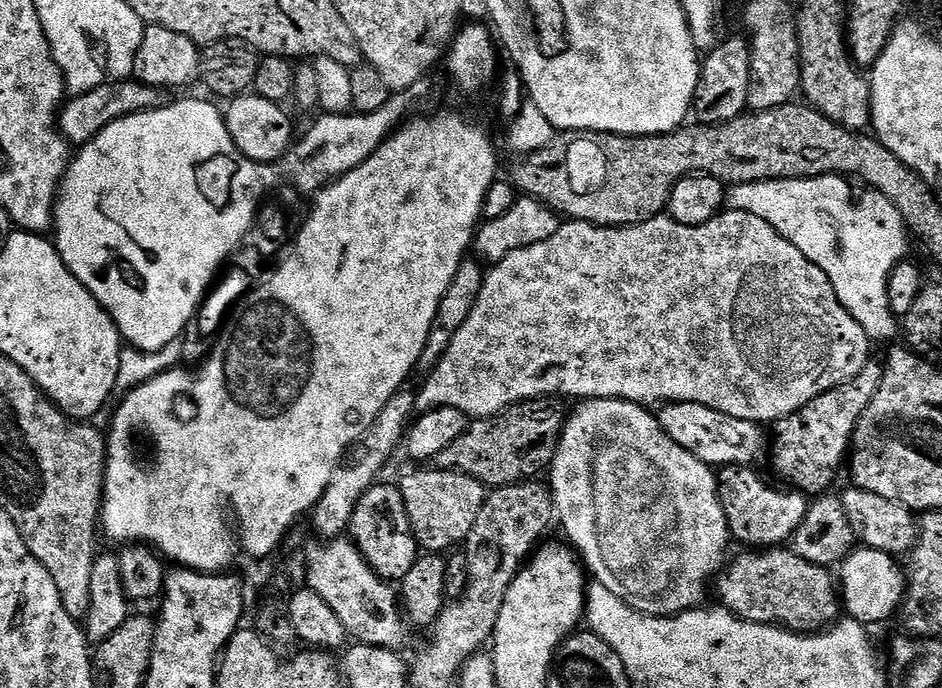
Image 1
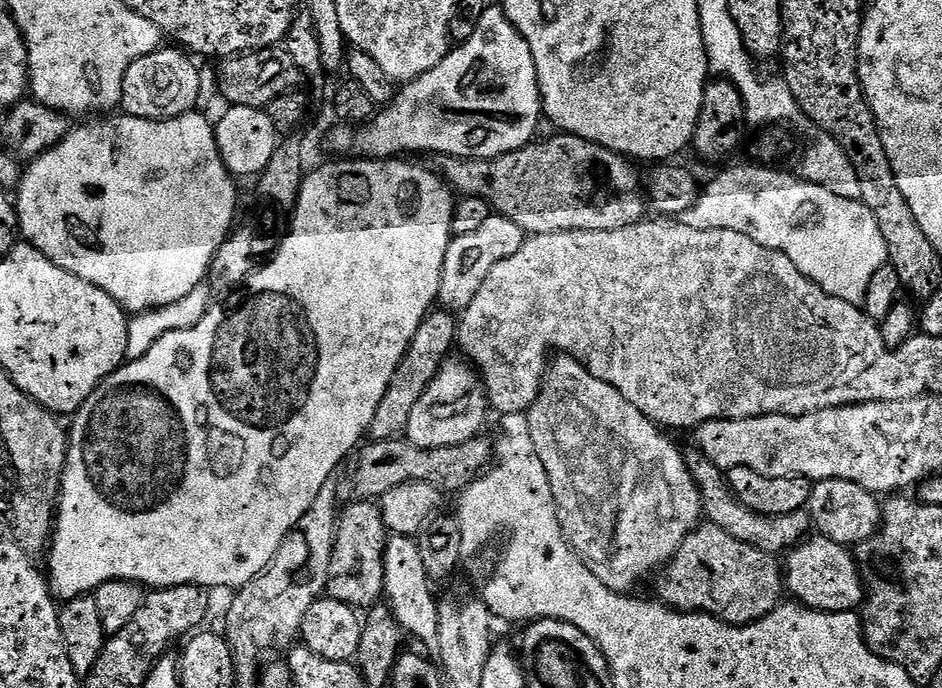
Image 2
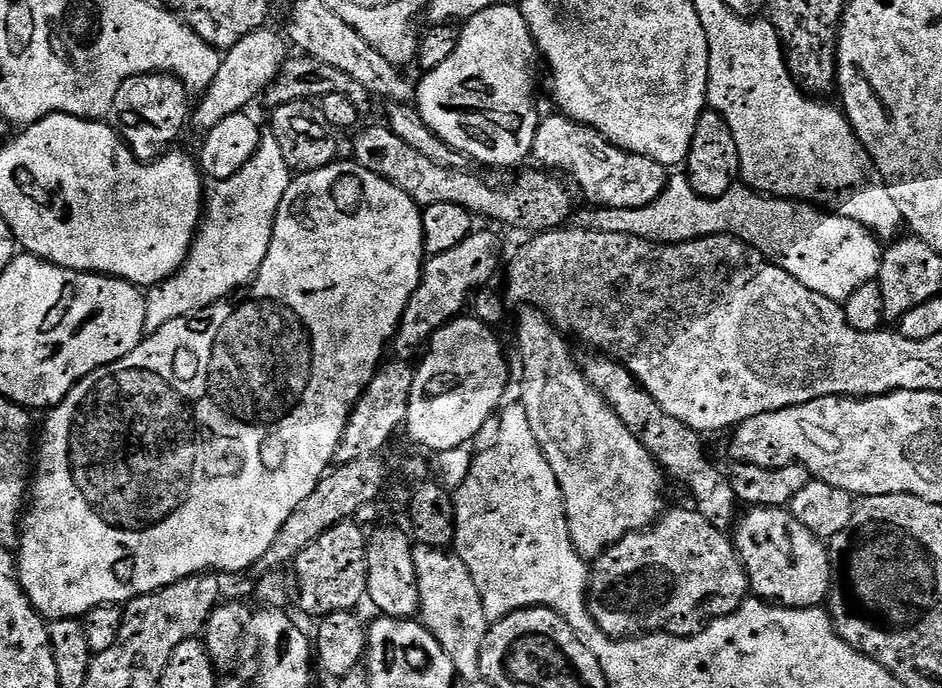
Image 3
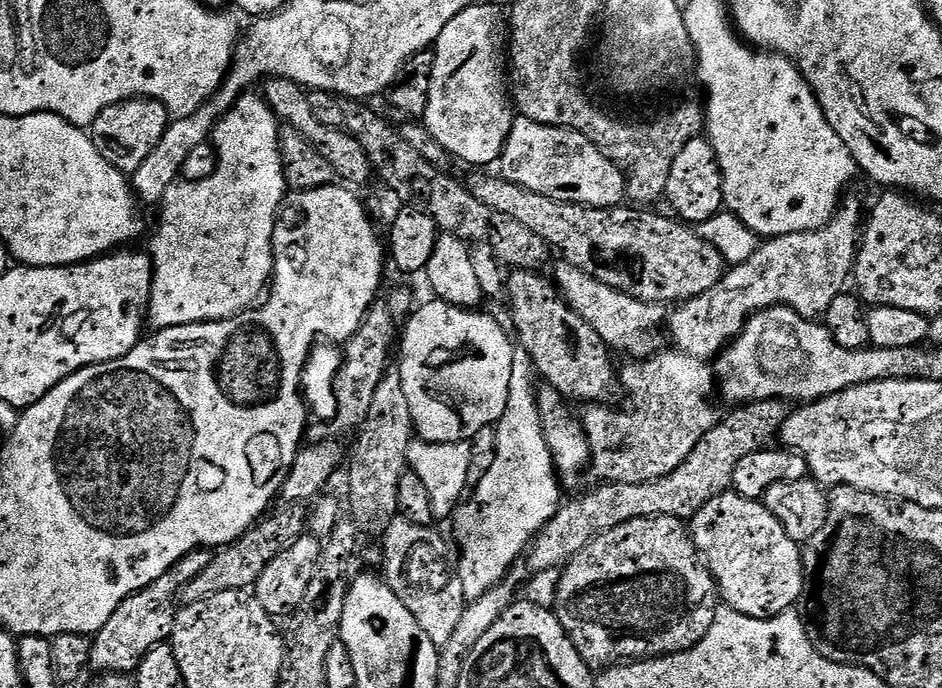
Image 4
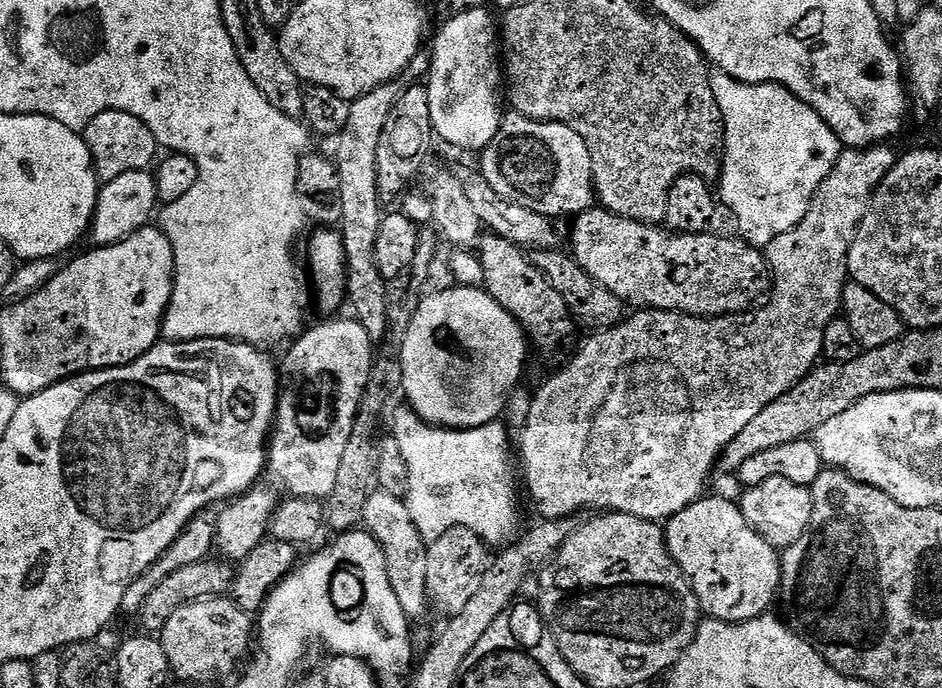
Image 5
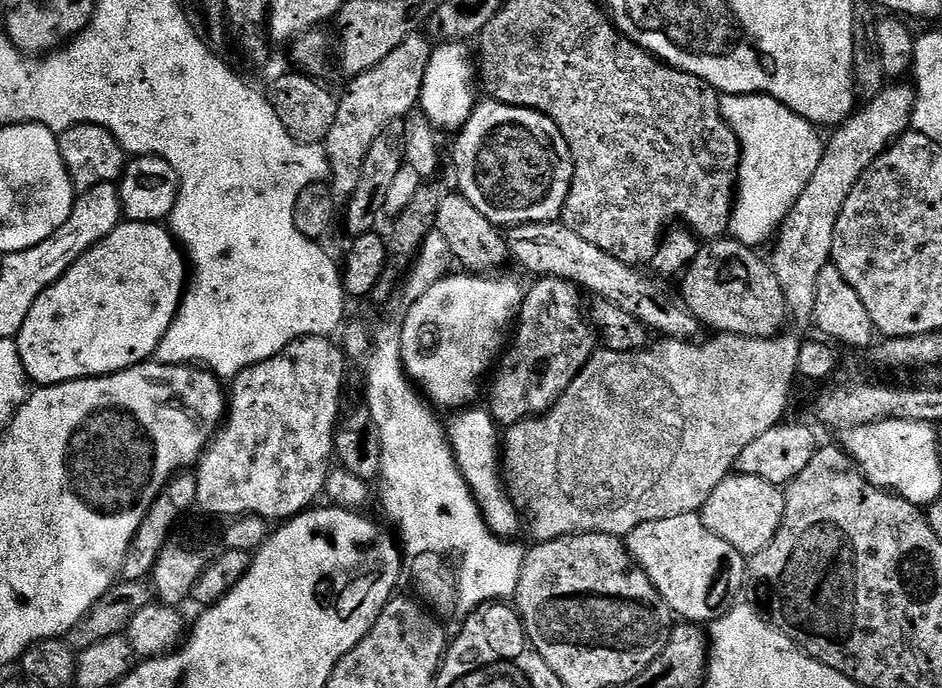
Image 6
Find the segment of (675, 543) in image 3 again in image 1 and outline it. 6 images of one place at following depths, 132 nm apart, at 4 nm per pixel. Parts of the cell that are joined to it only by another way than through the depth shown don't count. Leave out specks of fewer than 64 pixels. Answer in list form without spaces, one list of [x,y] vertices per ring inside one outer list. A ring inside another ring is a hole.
[[[784,546],[744,550],[741,553],[741,556],[733,555],[727,561],[714,584],[714,592],[720,595],[719,603],[739,620],[749,620],[755,624],[774,624],[790,632],[806,633],[819,632],[837,623],[842,612],[842,597],[838,591],[837,577],[829,569],[814,562],[806,562],[806,558],[798,558],[798,554]]]

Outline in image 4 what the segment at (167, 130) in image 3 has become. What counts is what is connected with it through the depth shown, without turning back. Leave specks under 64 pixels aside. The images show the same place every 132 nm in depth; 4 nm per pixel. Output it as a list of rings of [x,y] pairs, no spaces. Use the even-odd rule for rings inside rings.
[[[123,100],[120,104],[110,106],[98,114],[92,124],[90,135],[104,157],[112,163],[119,172],[131,174],[150,158],[150,154],[162,142],[170,123],[166,106],[159,100]]]

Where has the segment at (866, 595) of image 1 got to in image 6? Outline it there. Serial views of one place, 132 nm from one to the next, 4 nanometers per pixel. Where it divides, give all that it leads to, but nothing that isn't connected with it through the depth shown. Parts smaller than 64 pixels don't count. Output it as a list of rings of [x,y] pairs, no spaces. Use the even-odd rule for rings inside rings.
[[[695,512],[640,524],[628,533],[626,543],[632,558],[647,573],[681,621],[704,626],[720,619],[729,607],[732,592],[744,588],[744,575],[748,572],[745,553],[712,531]]]

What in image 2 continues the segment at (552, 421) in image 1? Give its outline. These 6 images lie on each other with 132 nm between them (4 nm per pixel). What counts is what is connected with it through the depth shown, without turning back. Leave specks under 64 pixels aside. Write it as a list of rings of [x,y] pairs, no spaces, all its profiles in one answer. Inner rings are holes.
[[[400,438],[365,443],[359,449],[360,461],[356,464],[357,497],[381,498],[394,487],[407,483],[429,483],[444,494],[450,492],[459,494],[469,488],[476,481],[477,476],[493,463],[493,441],[484,439],[477,438],[462,442],[458,446],[437,448],[414,446]]]

